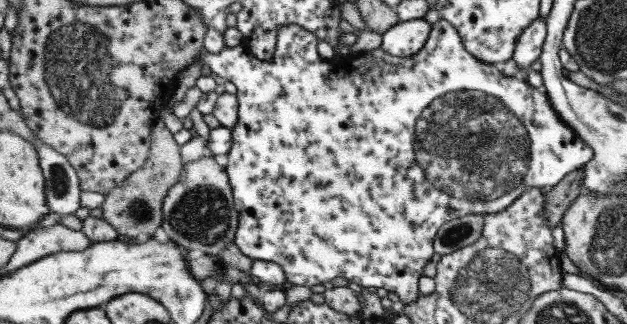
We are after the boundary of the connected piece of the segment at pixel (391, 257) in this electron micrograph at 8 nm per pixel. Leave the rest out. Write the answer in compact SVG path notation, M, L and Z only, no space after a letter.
M445 19L433 24L430 38L417 54L406 57L398 57L384 48L378 48L356 56L339 55L327 60L318 53L320 41L305 27L290 24L276 35L276 51L272 59L262 61L244 45L226 47L220 53L203 48L197 59L202 65L208 65L220 81L228 80L237 86L238 126L232 130L233 146L223 160L233 185L235 208L240 214L234 244L252 261L272 261L280 265L286 273L288 285L314 287L341 277L361 287L387 289L394 292L405 306L413 304L423 295L420 283L424 277L424 267L436 255L434 241L445 223L468 214L498 213L508 208L527 188L549 189L567 173L581 169L592 159L591 147L558 119L543 91L530 86L526 79L520 81L514 76L504 77L494 64L475 58L465 49L458 28Z

